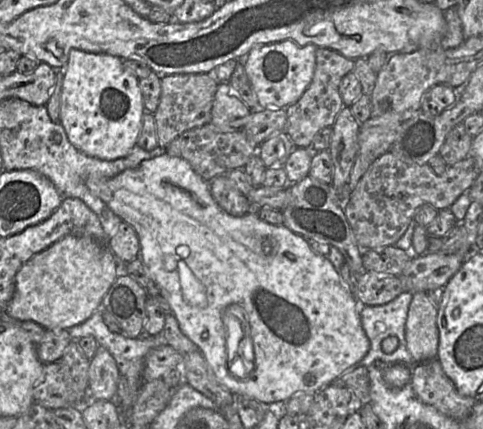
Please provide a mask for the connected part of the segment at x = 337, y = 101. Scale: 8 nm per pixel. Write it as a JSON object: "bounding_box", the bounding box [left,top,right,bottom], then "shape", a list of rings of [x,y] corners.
{"bounding_box":[286,47,355,148],"shape":[[[319,47],[317,49],[312,82],[301,98],[286,108],[286,132],[297,147],[309,148],[318,131],[334,125],[338,114],[345,106],[340,94],[341,81],[346,74],[354,69],[355,60],[329,48]]]}

